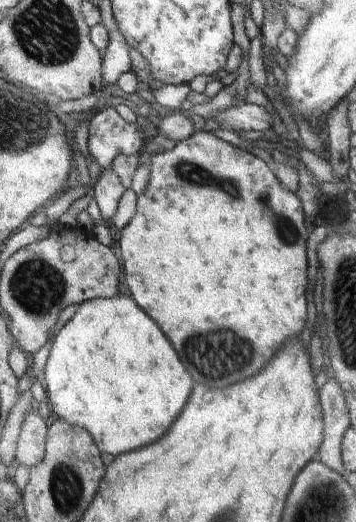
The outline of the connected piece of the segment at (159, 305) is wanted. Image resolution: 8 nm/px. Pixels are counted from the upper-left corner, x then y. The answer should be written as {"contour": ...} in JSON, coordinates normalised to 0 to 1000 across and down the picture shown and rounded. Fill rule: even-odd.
{"contour":[[[596,251],[551,253],[545,262],[497,272],[483,287],[430,295],[421,305],[424,339],[419,339],[413,366],[385,375],[382,408],[340,439],[334,473],[346,494],[348,534],[390,588],[413,596],[413,603],[424,603],[444,621],[452,619],[469,649],[492,657],[492,669],[514,688],[514,699],[525,703],[525,711],[537,711],[537,718],[548,718],[548,730],[593,745],[626,745],[638,738],[683,730],[699,718],[716,718],[767,684],[784,661],[812,646],[834,646],[834,638],[857,623],[862,584],[857,584],[851,557],[862,546],[857,542],[857,515],[862,515],[857,460],[865,443],[854,429],[848,393],[826,370],[795,362],[789,351],[750,324],[744,308],[733,308],[733,301],[722,305],[711,301],[711,293],[699,297],[694,287],[663,280],[649,282],[640,272],[607,262]],[[610,649],[621,649],[621,665],[638,665],[638,680],[615,676]]]}

